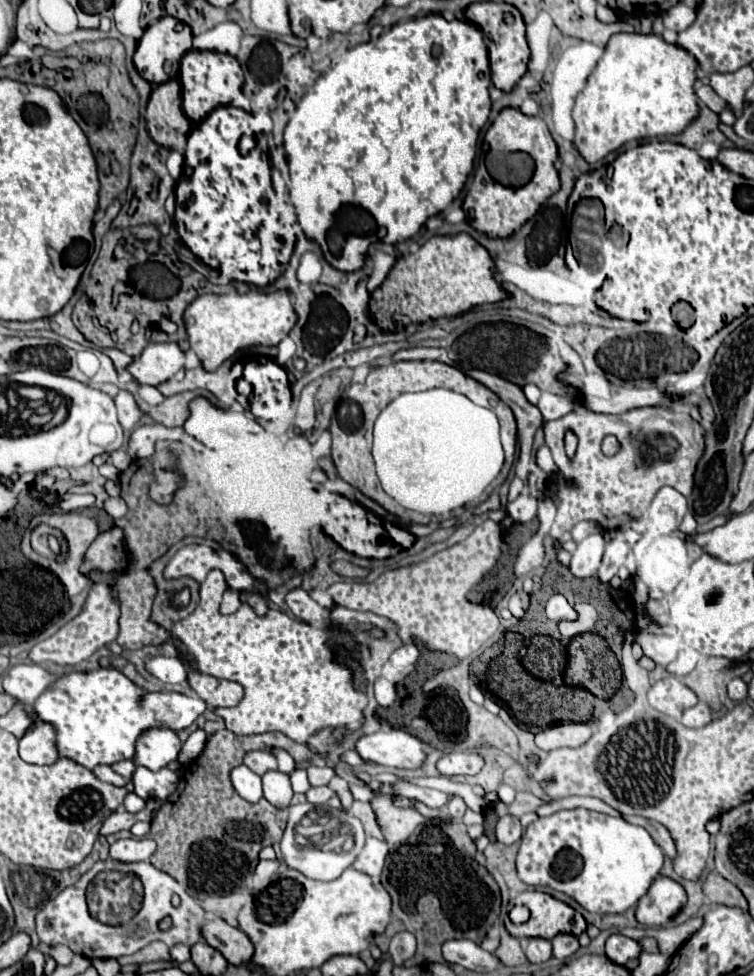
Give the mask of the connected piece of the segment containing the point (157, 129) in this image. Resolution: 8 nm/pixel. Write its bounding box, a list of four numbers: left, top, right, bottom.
[146,79,190,151]

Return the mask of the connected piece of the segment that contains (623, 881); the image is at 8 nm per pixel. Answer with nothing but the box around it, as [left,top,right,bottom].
[516,809,664,913]

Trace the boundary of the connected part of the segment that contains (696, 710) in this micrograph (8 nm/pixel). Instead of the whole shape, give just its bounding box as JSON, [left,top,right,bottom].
[680,703,712,727]

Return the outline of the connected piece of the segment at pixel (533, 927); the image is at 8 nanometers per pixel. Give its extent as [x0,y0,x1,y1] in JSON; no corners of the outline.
[506,891,586,939]

